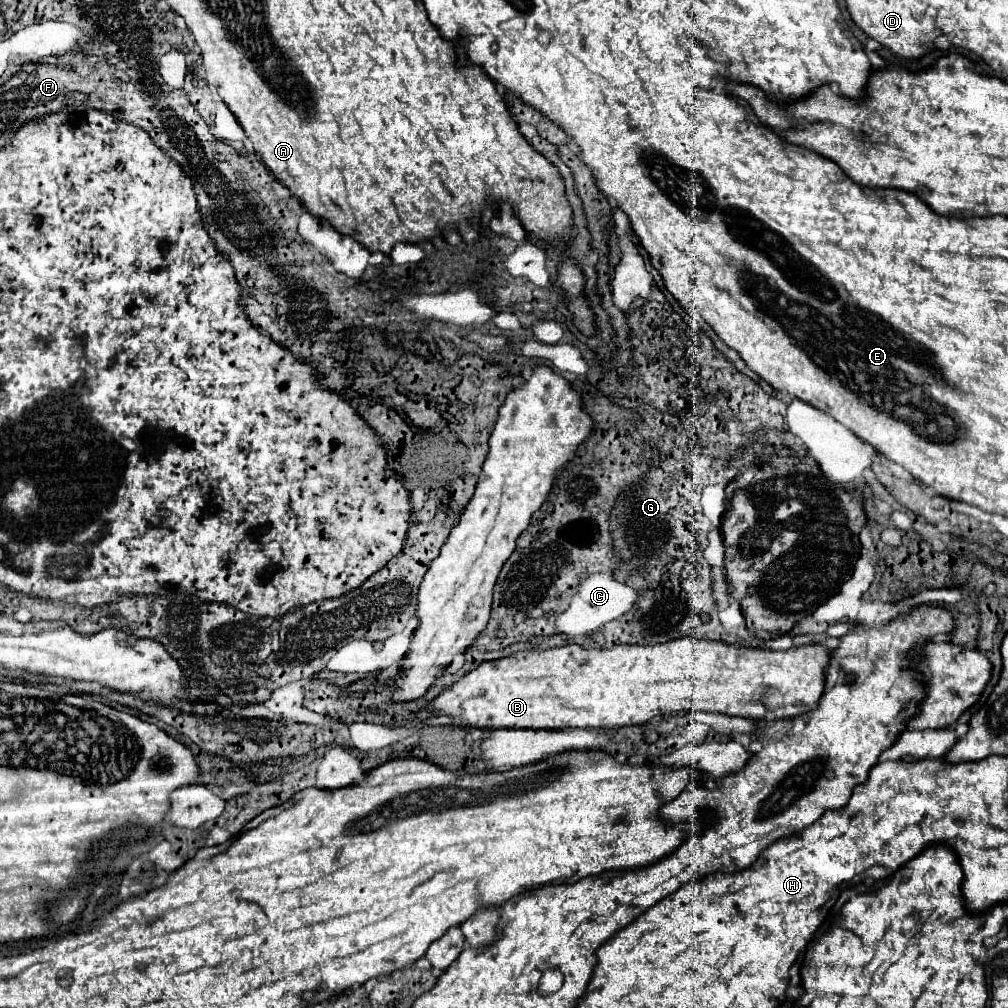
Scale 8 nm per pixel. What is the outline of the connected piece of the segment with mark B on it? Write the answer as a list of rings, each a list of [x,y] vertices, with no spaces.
[[[678,638],[666,644],[656,644],[656,646],[628,646],[628,644],[618,644],[612,648],[582,648],[576,644],[568,644],[562,648],[550,648],[542,652],[516,652],[510,654],[502,660],[494,662],[484,662],[476,670],[468,672],[462,676],[452,688],[444,690],[434,702],[432,710],[436,714],[446,714],[446,716],[458,716],[460,720],[468,722],[470,726],[476,728],[622,728],[622,726],[636,726],[644,724],[656,716],[666,716],[672,712],[682,712],[682,710],[704,710],[704,712],[718,712],[718,714],[728,714],[728,716],[742,716],[742,718],[752,718],[752,720],[778,720],[778,718],[794,718],[804,712],[810,712],[818,706],[820,694],[824,690],[824,670],[828,666],[830,652],[824,646],[800,646],[800,648],[790,648],[784,652],[772,652],[772,650],[754,650],[754,648],[742,648],[742,646],[732,646],[726,642],[712,642],[712,640],[700,640],[700,638]]]

